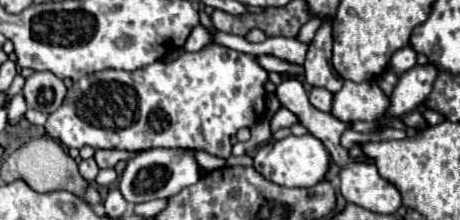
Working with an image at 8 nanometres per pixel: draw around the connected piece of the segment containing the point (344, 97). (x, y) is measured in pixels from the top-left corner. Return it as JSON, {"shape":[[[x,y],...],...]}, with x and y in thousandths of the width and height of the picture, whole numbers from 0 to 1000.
{"shape":[[[748,368],[722,450],[717,514],[739,550],[822,550],[835,541],[848,441],[813,368]]]}

